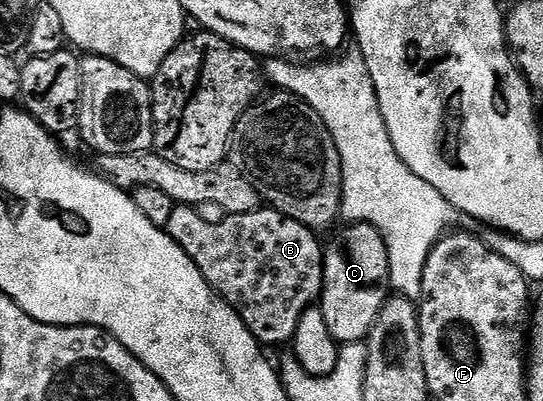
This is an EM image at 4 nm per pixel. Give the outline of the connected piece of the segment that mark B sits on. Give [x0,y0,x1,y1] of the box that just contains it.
[167,205,325,347]

